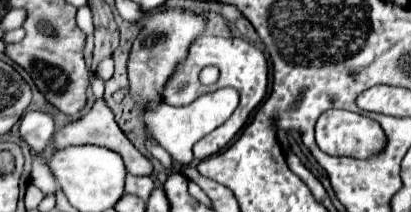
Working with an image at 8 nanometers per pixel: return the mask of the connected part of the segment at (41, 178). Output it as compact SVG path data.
M37 158L33 162L33 172L31 172L31 182L45 194L55 194L57 192L57 184L49 172L49 168L45 166L45 158Z

